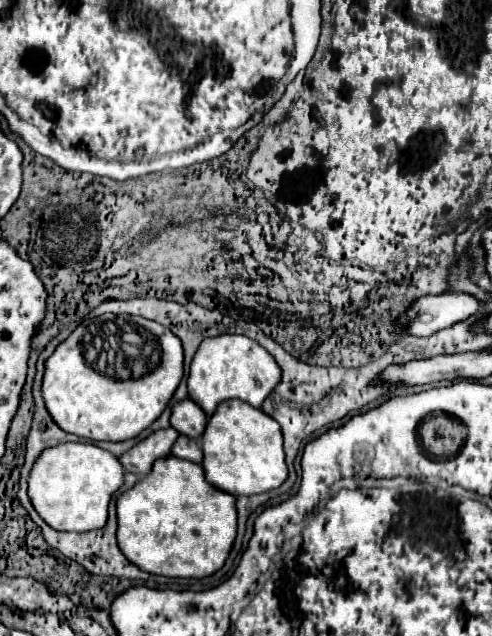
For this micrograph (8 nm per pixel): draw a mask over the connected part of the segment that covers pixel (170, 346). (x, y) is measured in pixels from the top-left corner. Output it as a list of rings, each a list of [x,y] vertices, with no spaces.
[[[94,308],[44,362],[42,398],[52,420],[70,434],[96,442],[136,438],[172,398],[184,374],[182,360],[182,344],[166,326],[142,316],[96,316]]]

